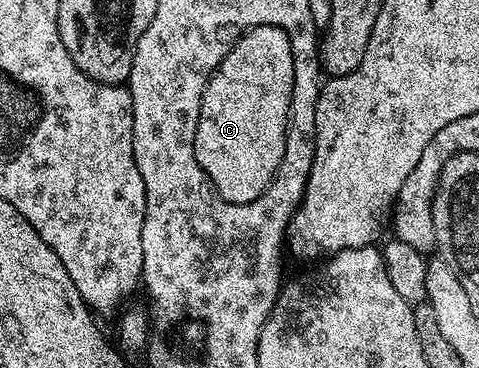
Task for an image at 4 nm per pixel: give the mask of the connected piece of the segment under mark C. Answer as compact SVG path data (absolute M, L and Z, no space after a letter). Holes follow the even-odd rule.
M255 25L232 44L225 59L206 83L197 131L194 132L194 157L218 196L226 202L240 205L259 198L275 177L284 157L292 91L295 88L295 52L291 38L288 30L276 25ZM249 166L251 169L243 173L243 186L236 185L241 168Z

